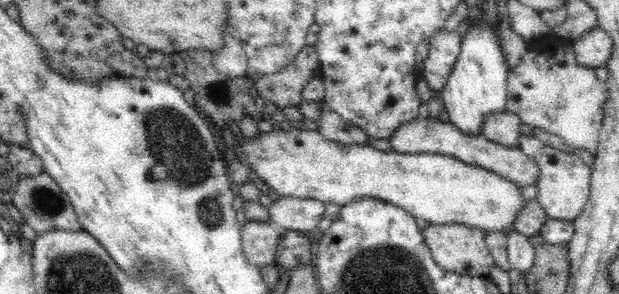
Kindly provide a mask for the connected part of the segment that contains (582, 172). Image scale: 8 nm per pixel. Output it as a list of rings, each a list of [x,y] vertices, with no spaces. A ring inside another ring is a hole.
[[[521,135],[518,147],[527,156],[530,156],[539,167],[539,176],[534,186],[537,186],[537,202],[545,209],[547,217],[562,221],[575,220],[587,204],[590,191],[590,176],[592,167],[582,161],[577,154],[567,153],[549,145],[545,145],[539,138]]]

